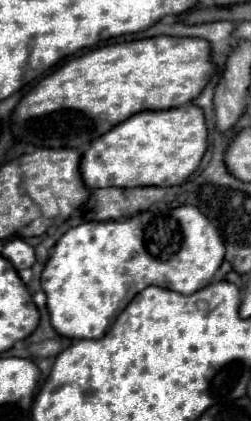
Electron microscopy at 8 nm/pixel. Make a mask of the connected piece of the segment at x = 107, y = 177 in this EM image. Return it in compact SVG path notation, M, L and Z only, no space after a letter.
M183 104L169 110L149 110L149 112L137 112L137 116L129 116L129 120L123 120L117 124L117 128L111 128L105 136L99 136L91 142L91 146L81 156L81 178L85 188L97 190L97 188L137 188L137 186L177 186L187 176L191 176L203 154L207 150L207 126L205 118L199 106L195 104Z

